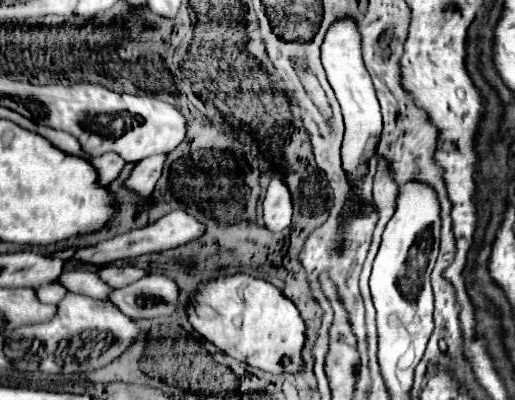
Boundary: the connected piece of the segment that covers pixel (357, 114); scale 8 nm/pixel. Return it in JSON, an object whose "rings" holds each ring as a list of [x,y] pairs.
{"rings":[[[340,20],[330,26],[326,40],[322,44],[322,64],[328,76],[328,82],[342,106],[346,134],[342,142],[342,168],[346,172],[348,184],[354,188],[356,182],[364,178],[364,170],[372,154],[376,154],[380,132],[382,132],[382,114],[374,94],[372,80],[364,68],[362,52],[360,52],[360,32],[354,20]]]}

